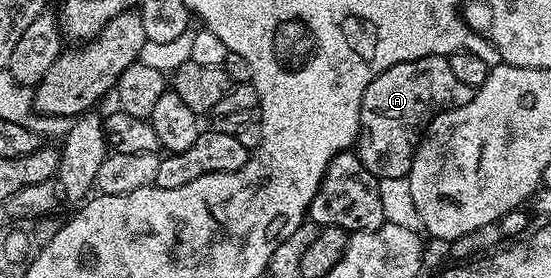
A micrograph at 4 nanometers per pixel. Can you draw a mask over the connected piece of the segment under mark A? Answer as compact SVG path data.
M424 57L387 67L363 91L361 131L355 142L357 157L379 179L408 177L417 146L433 118L446 109L471 103L475 90L451 72L448 57Z

